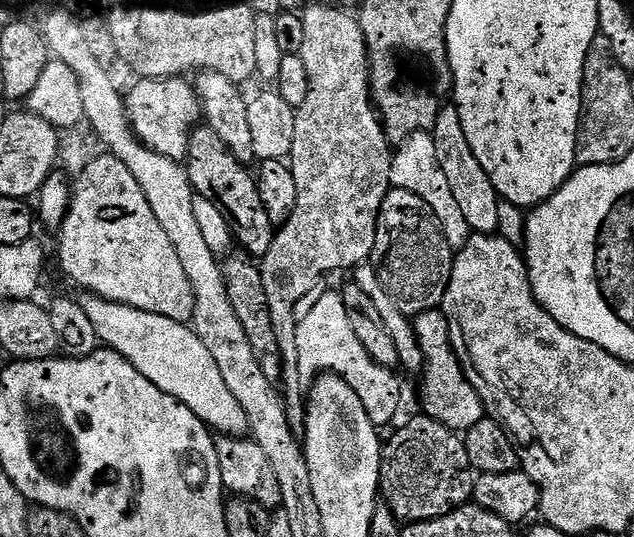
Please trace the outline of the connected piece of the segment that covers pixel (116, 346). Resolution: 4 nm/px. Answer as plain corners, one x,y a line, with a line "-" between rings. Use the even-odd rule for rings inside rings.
82,292
79,302
95,327
98,342
123,355
143,379
151,379
159,391
191,407
210,430
226,437
245,437
249,433
247,415
239,399
235,399
227,383
223,383
223,371
219,371
215,359
211,359
211,351
203,347
203,339
199,339
186,322
167,319
151,311
139,311
130,305
96,297
93,293

